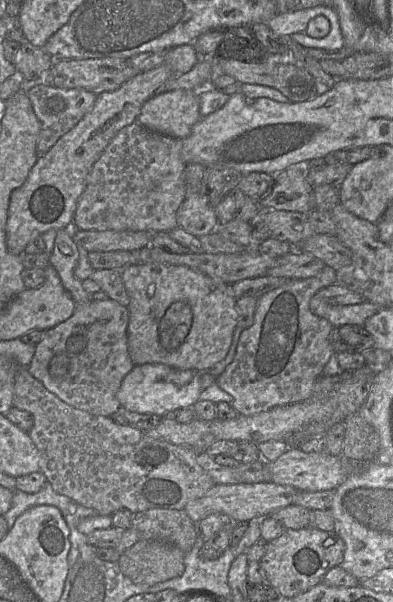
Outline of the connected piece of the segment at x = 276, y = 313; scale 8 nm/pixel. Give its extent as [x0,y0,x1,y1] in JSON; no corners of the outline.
[215,265,336,415]

